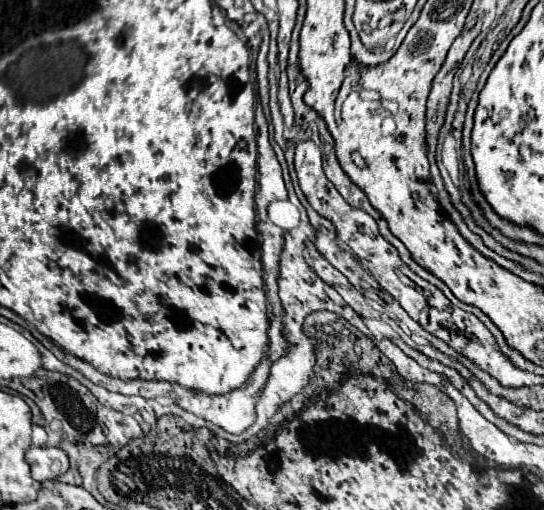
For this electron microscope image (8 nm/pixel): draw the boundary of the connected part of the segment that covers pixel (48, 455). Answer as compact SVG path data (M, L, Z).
M31 446L25 452L25 460L31 466L31 476L39 482L55 480L69 470L69 458L61 448Z

